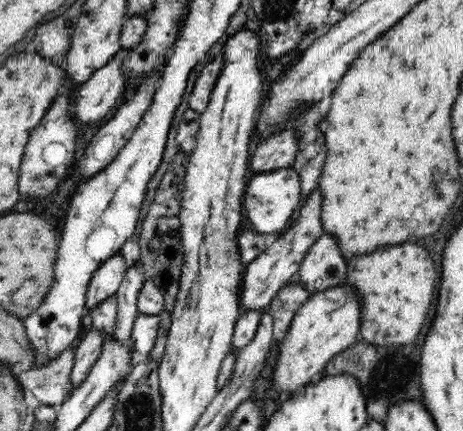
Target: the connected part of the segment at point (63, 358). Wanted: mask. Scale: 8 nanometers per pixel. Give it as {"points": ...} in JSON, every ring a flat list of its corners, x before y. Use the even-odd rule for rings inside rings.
{"points":[[68,347,48,365,33,367,16,375,16,381,22,389,31,391,31,395,44,405,62,403,71,395,70,374,74,365,75,347]]}

